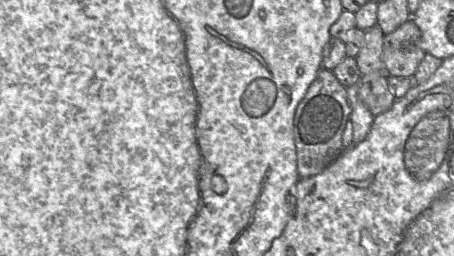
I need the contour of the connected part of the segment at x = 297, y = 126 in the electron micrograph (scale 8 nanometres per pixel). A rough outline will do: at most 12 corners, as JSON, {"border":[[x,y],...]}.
{"border":[[322,68],[294,114],[300,179],[344,151],[351,106]]}

